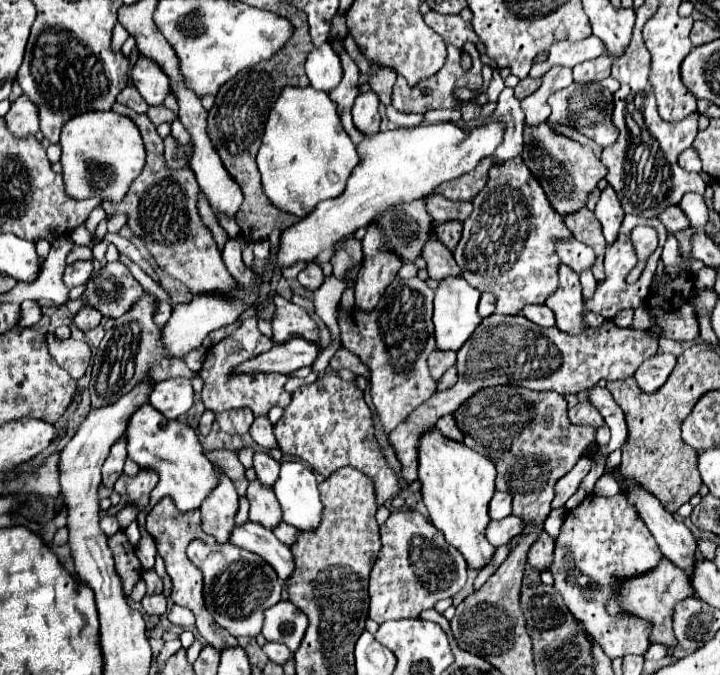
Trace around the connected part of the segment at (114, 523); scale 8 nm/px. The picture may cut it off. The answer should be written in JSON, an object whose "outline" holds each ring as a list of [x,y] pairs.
{"outline":[[[102,516],[102,530],[106,532],[106,536],[114,536],[118,530],[120,530],[120,524],[118,524],[118,520],[116,520],[116,516]]]}

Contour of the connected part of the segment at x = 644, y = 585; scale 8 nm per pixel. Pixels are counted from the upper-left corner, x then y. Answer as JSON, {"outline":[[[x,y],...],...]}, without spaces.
{"outline":[[[662,560],[658,570],[650,570],[650,574],[644,574],[642,578],[632,578],[632,582],[620,584],[614,582],[614,596],[608,602],[608,610],[610,614],[618,614],[622,612],[630,612],[630,614],[638,614],[640,618],[646,618],[652,622],[654,630],[652,630],[652,642],[664,644],[667,646],[675,646],[675,639],[672,627],[672,614],[674,614],[674,606],[678,602],[682,602],[684,598],[694,596],[694,588],[690,584],[690,574],[680,570],[678,566],[674,566],[670,560]]]}

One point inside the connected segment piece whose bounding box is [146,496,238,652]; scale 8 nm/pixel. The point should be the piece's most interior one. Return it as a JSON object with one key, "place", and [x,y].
{"place":[173,530]}

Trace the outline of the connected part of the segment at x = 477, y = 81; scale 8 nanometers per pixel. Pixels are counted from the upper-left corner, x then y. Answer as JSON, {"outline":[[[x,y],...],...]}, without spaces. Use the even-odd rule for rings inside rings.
{"outline":[[[464,44],[462,48],[448,46],[448,58],[446,58],[446,64],[442,66],[442,70],[438,74],[434,74],[434,78],[428,78],[426,82],[420,82],[414,88],[410,88],[404,78],[398,78],[394,84],[394,90],[392,90],[392,106],[398,112],[406,112],[406,114],[426,112],[426,110],[436,110],[436,108],[454,108],[458,104],[458,100],[452,96],[452,90],[462,88],[462,86],[470,88],[474,94],[480,94],[480,90],[482,90],[482,60],[480,60],[480,52],[476,50],[474,44]],[[464,52],[470,54],[470,58],[472,58],[470,70],[464,70],[460,66]]]}

